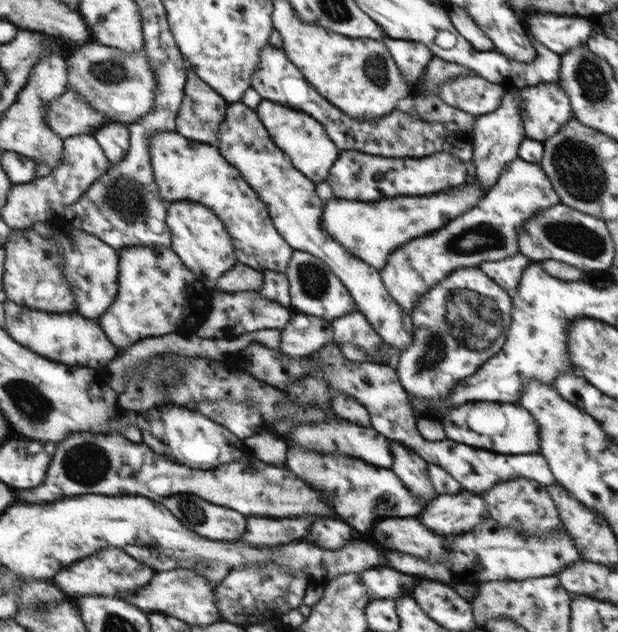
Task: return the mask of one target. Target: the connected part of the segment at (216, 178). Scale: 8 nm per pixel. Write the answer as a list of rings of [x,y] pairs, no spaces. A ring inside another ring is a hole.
[[[177,131],[154,133],[150,147],[157,181],[161,184],[161,196],[168,206],[186,200],[203,203],[225,220],[239,250],[240,261],[260,271],[288,271],[296,249],[278,230],[260,193],[226,158],[220,147],[191,140]]]

